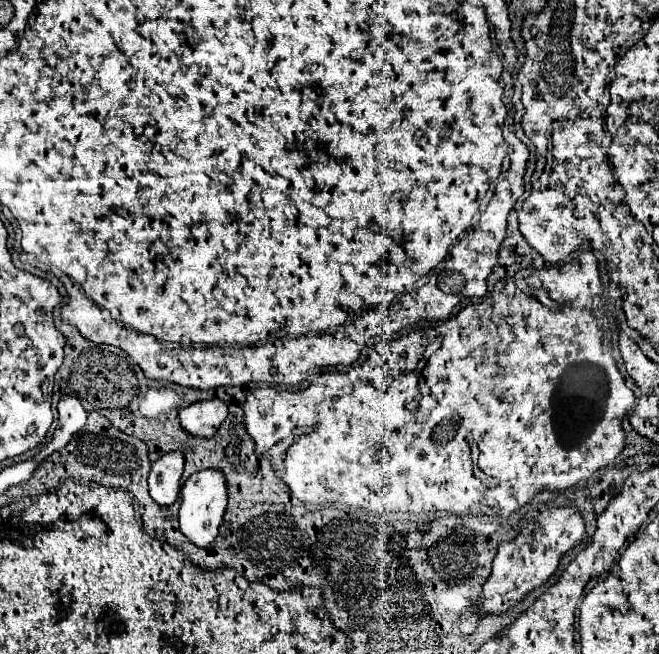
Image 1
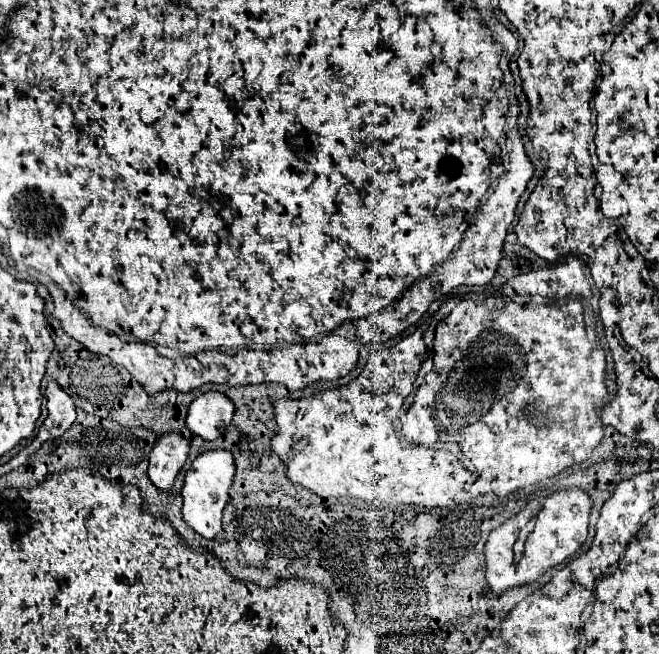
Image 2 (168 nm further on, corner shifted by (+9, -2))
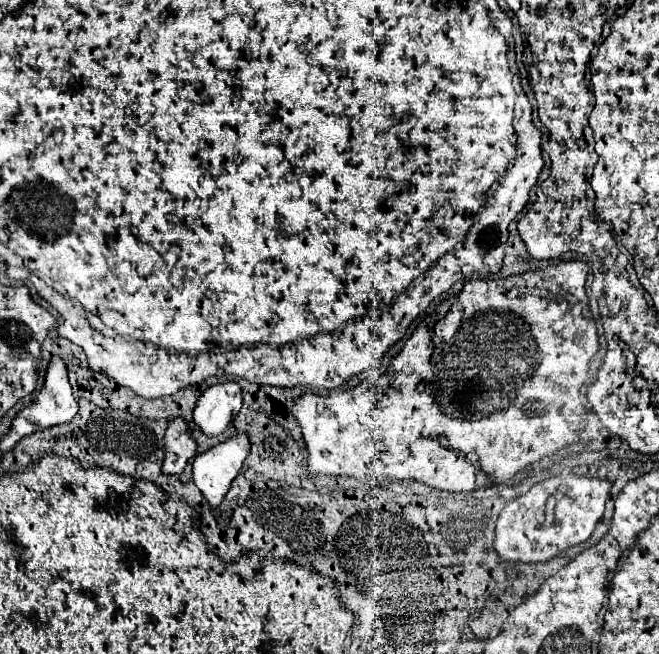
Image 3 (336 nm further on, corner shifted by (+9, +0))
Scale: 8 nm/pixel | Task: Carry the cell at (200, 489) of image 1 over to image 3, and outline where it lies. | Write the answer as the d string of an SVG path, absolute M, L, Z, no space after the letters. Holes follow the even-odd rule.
M240 433L220 445L210 447L194 459L194 485L200 489L212 511L216 511L224 501L230 483L248 457L248 449L248 437Z

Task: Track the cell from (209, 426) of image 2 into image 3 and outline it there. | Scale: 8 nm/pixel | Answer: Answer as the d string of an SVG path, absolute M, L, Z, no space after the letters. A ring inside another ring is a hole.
M234 381L216 383L200 395L194 407L194 423L204 435L216 437L226 431L226 427L236 419L240 409L240 387Z

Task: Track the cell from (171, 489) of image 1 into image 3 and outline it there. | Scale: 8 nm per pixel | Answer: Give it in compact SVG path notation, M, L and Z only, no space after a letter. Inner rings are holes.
M174 419L168 423L168 429L164 433L164 463L162 473L164 475L178 475L184 471L188 459L196 455L196 441L188 435L188 427L184 425L184 419Z

